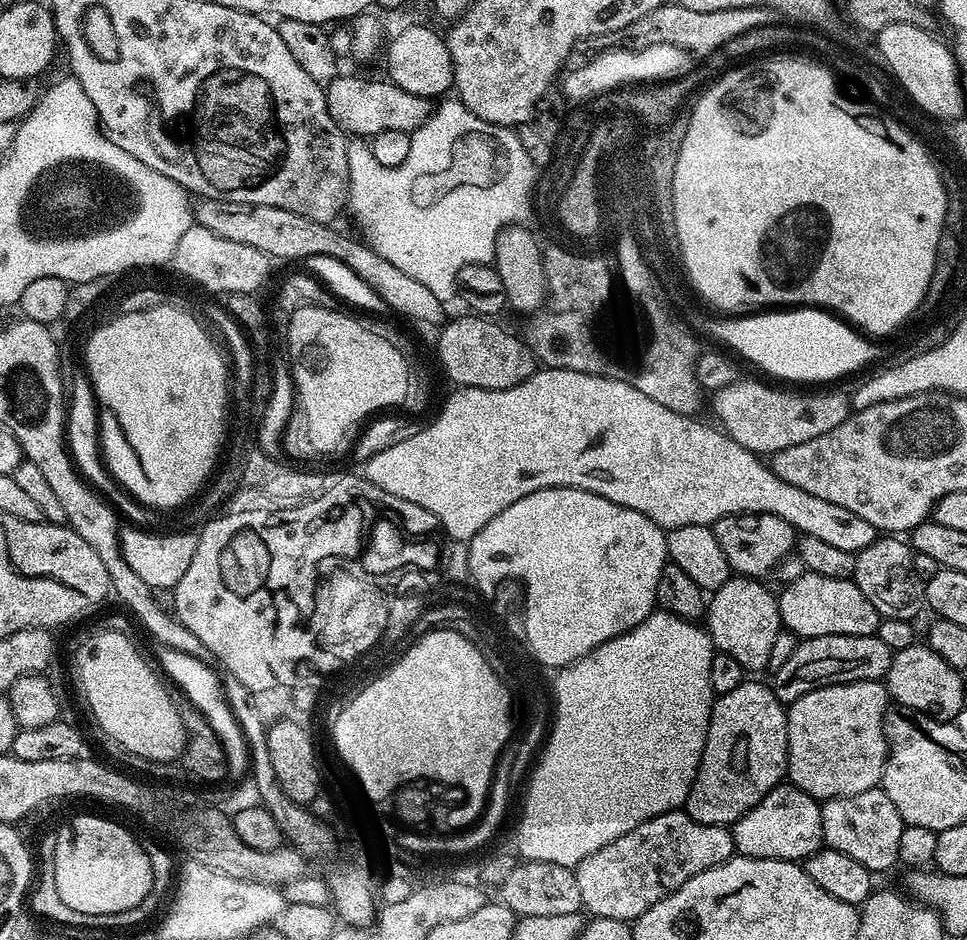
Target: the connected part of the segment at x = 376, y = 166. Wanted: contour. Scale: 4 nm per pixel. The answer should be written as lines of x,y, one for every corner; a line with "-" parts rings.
458,98
445,99
445,104
437,103
431,116
426,123
415,128
410,134
410,154
406,154
406,160
398,166
382,166
382,162
374,162
374,154
371,147
363,139
356,138
348,145
348,203
347,207
352,208
352,216
360,223
360,228
364,231
363,239
368,247
373,248
390,266
398,266
402,274
410,274
417,282
422,282
434,298
448,302
453,295
457,295
458,289
456,279
462,270
462,266
467,264
492,264
496,259
496,239
498,234
509,224
519,224
527,221
528,211
532,208
532,187
536,184
538,169
533,164
530,154
522,146
519,135
513,129
503,128
497,124
486,122
468,109

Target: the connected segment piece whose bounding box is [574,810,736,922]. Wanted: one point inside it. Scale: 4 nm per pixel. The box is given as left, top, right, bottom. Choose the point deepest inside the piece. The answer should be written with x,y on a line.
626,877

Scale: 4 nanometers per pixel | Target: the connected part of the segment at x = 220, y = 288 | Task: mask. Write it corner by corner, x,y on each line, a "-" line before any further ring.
193,223
186,230
187,235
180,242
177,263
181,277
201,284
208,292
247,292
259,293
264,279
268,276
270,258
262,250
254,250
254,246
242,246
242,242
230,242
230,238
220,238
214,230
206,230
201,224

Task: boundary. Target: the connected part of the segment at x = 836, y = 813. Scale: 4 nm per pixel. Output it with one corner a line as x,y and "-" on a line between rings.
877,786
862,790
862,794
825,800
820,804
820,813
824,844
827,847
854,858
854,862
862,862
862,866
866,866
874,874
897,867
898,845
905,822
898,814
894,802
890,802
890,798
884,793
883,787

